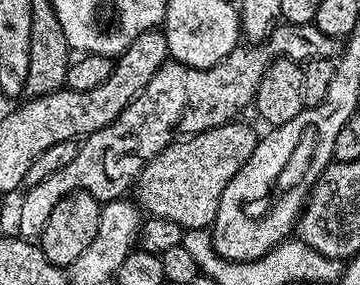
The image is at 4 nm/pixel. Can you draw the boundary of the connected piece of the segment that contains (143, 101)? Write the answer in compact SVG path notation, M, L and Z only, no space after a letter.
M280 22L267 39L254 46L238 46L223 61L209 69L195 69L168 62L149 78L149 86L117 114L109 126L97 130L78 145L71 161L45 181L26 189L27 197L19 204L19 232L23 238L37 238L53 214L53 206L70 192L88 192L95 200L106 202L126 197L127 187L139 179L141 170L176 140L196 136L210 128L230 124L242 108L252 107L255 91L265 70L274 60L306 62L338 57L340 41L329 38L309 24Z

